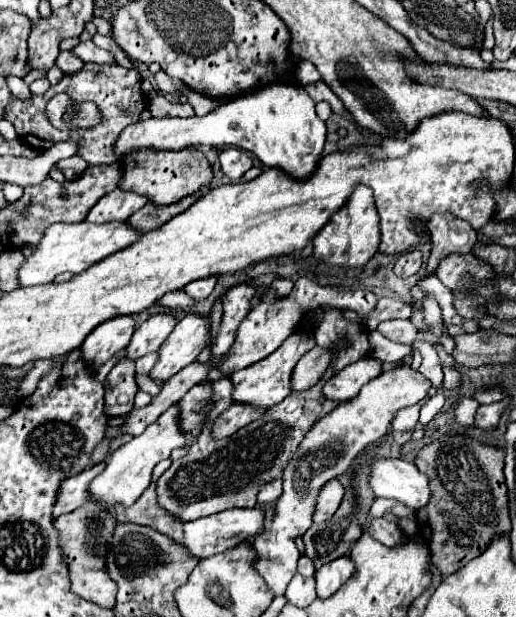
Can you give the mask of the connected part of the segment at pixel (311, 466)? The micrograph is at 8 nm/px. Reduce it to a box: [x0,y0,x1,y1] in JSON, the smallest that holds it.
[252,366,430,596]

